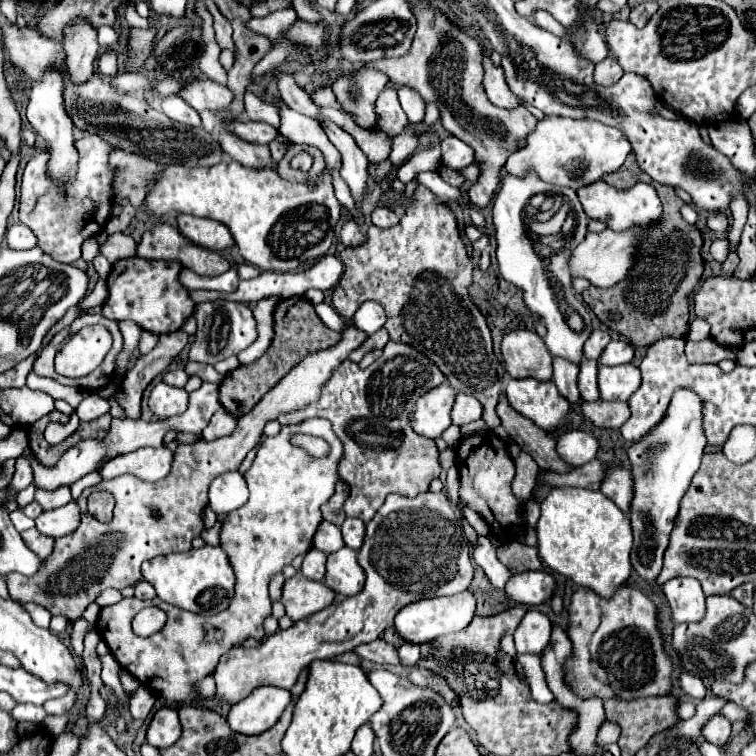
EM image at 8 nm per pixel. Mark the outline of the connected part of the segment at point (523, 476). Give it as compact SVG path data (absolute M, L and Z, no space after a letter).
M519 452L517 458L515 458L515 464L517 464L517 474L515 474L515 480L511 482L513 486L513 494L519 496L519 498L529 498L535 484L537 484L537 472L539 472L539 466L535 464L535 460L527 454L527 452Z

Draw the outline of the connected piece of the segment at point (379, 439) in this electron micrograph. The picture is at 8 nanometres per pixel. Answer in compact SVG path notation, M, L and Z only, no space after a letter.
M387 342L381 358L377 358L369 368L361 370L351 360L341 362L341 366L337 366L337 370L333 370L331 380L323 386L321 398L317 402L301 408L301 410L285 412L277 420L279 420L279 424L285 426L285 424L297 424L299 420L319 416L319 418L327 418L333 424L333 432L339 436L339 440L345 446L345 454L339 462L339 474L351 488L349 498L345 500L343 508L345 508L347 516L355 516L355 518L361 518L363 522L369 522L377 514L381 504L385 502L387 494L397 492L397 494L405 494L405 496L417 496L417 494L429 490L431 480L439 478L441 466L437 462L437 446L433 440L415 434L415 430L411 428L411 422L409 422L409 414L411 414L417 398L421 394L425 394L425 390L431 390L431 388L439 386L441 382L445 382L445 376L427 356L423 356L421 352L417 352L411 346L405 346L401 342Z

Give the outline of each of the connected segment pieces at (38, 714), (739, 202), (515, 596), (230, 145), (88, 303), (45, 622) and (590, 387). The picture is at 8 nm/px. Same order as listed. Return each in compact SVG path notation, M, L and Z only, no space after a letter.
M17 704L17 706L11 710L11 714L13 714L13 718L15 718L17 722L29 720L29 722L35 722L35 724L43 722L43 718L47 716L45 708L43 708L43 706L35 706L35 704Z
M737 198L733 204L731 204L731 216L733 216L733 224L731 224L731 232L729 232L729 242L733 244L731 250L735 252L737 250L737 244L739 244L739 238L741 238L741 230L743 230L743 224L747 220L747 204L743 198Z
M529 570L523 574L515 574L507 582L507 596L519 604L537 606L549 600L555 592L555 578L545 570Z
M221 130L219 134L221 148L229 154L231 160L241 162L249 168L261 168L261 166L277 166L277 162L271 160L269 146L253 146L253 142L241 142L241 138L233 138L227 130Z
M99 280L99 282L95 284L95 288L79 302L79 316L85 314L89 308L95 308L95 306L103 304L105 294L107 294L107 290L105 290L105 280Z
M25 604L23 606L29 614L31 614L31 618L33 618L33 622L37 624L37 626L41 626L41 628L49 628L49 620L51 620L51 614L49 614L49 610L45 610L43 606L37 606L37 604Z
M583 360L581 372L579 372L579 392L585 402L597 402L599 400L599 388L597 388L597 360Z

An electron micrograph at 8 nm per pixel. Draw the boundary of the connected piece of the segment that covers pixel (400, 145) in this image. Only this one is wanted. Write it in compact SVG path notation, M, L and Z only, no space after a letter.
M407 126L403 134L399 134L399 136L393 138L393 146L391 146L391 154L389 154L389 160L393 162L393 170L391 170L391 174L389 174L391 180L397 178L399 166L401 166L415 150L417 150L417 138L413 136L411 128Z

